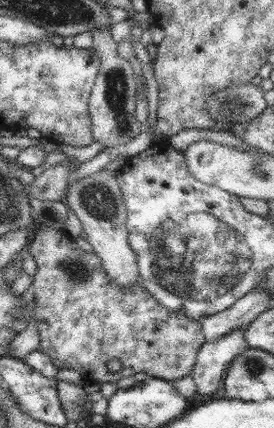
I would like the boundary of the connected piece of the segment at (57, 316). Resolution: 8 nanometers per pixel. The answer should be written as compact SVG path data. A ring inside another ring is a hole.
M41 225L38 232L34 236L32 243L26 247L26 250L30 252L33 259L36 262L37 270L36 275L34 275L32 280L32 285L30 288L34 290L34 301L32 303L32 317L36 318L38 321L38 328L40 332L40 347L38 350L44 354L50 356L53 364L58 368L72 368L72 370L77 370L84 376L85 382L118 382L122 378L127 376L134 376L136 372L145 372L150 377L156 377L159 379L164 379L165 381L175 381L184 378L191 374L193 366L196 362L196 357L200 351L200 346L206 342L202 325L196 320L190 320L186 318L184 314L176 314L166 310L165 306L161 306L147 290L144 290L139 284L134 284L134 286L128 286L128 288L118 288L114 284L114 280L110 280L110 275L104 272L104 267L102 266L102 260L94 252L88 252L80 249L76 244L76 241L63 229L55 229L51 226ZM118 358L122 362L124 369L118 371L117 373L112 373L106 370L105 365L109 360L114 360Z

